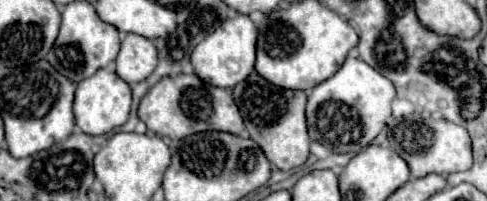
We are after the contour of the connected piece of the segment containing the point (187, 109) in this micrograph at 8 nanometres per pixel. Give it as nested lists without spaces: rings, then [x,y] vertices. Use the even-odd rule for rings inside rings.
[[[196,74],[162,78],[142,98],[138,116],[146,122],[148,130],[152,130],[162,138],[168,136],[172,140],[190,136],[194,132],[204,132],[204,130],[222,130],[230,134],[240,134],[244,130],[244,120],[240,116],[240,110],[232,94],[224,88],[204,84]]]

